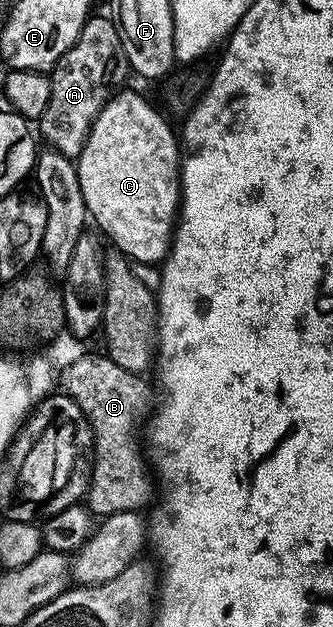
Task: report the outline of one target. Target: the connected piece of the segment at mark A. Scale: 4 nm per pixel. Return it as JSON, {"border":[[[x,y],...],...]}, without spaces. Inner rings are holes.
{"border":[[[90,16],[75,43],[54,63],[48,74],[51,99],[47,99],[47,111],[43,111],[39,119],[43,141],[45,136],[44,144],[64,157],[80,157],[93,121],[109,98],[114,96],[117,81],[130,76],[130,73],[129,60],[121,51],[116,20]]]}

